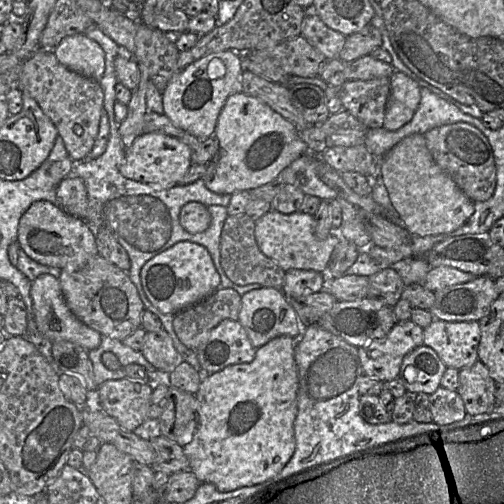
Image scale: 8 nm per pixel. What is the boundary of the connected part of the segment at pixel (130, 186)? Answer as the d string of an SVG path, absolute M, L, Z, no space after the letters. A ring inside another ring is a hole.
M116 121L112 122L108 140L109 144L105 152L100 157L90 161L74 161L74 166L68 177L79 177L86 185L89 199L86 222L92 229L105 228L128 253L131 262L128 275L136 286L145 309L159 317L163 324L163 329L171 336L181 360L191 365L196 371L202 372L196 351L184 346L174 331L174 315L160 312L147 298L142 287L140 276L144 264L174 244L180 241L190 241L203 245L209 251L215 268L221 278L220 288L232 288L243 296L247 292L263 286L257 283L245 286L237 285L227 277L221 266L220 240L224 222L229 216L227 206L230 203L231 195L217 194L210 191L206 187L203 178L187 185L178 184L170 189L154 188L149 184L126 178L121 173L121 166L125 162L128 148L124 147L120 138L119 125L120 123ZM192 201L206 205L211 214L209 227L205 231L197 234L187 232L180 223L181 208Z

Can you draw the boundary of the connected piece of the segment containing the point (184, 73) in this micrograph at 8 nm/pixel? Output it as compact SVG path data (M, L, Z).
M232 50L213 52L181 69L162 92L164 114L171 122L201 141L211 137L229 96L242 92L240 54Z

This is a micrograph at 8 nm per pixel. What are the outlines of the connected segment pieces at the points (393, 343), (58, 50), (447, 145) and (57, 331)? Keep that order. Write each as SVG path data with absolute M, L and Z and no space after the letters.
M411 319L397 322L383 338L359 348L359 358L365 375L390 381L399 376L404 357L423 344L424 329Z
M85 34L65 37L53 50L67 68L100 82L105 72L105 52Z
M457 122L433 128L427 131L424 137L435 162L452 177L469 199L482 202L492 197L497 184L494 154L487 137L479 129L466 122Z
M50 274L38 276L31 283L31 297L36 327L51 342L67 340L80 345L87 351L99 347L102 335L81 322L72 313L63 298L58 278Z

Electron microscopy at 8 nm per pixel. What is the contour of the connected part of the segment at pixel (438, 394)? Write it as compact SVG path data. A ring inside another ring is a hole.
M440 386L430 395L433 422L442 425L462 420L468 413L461 396L455 390Z

